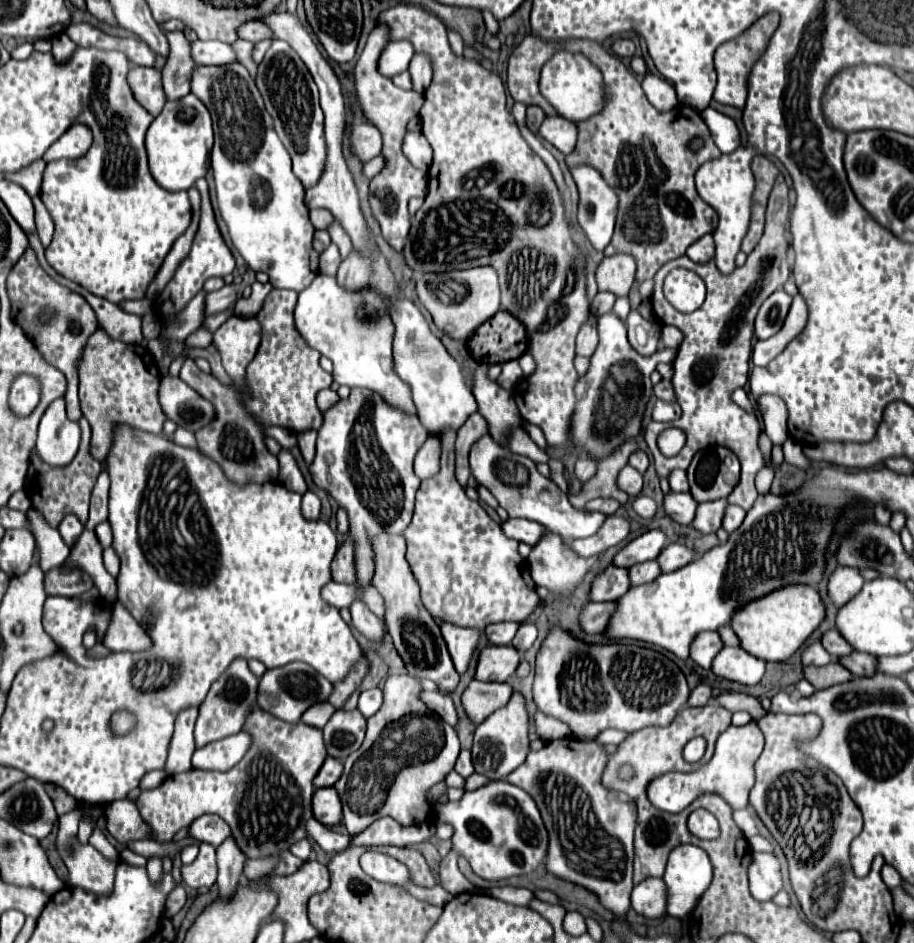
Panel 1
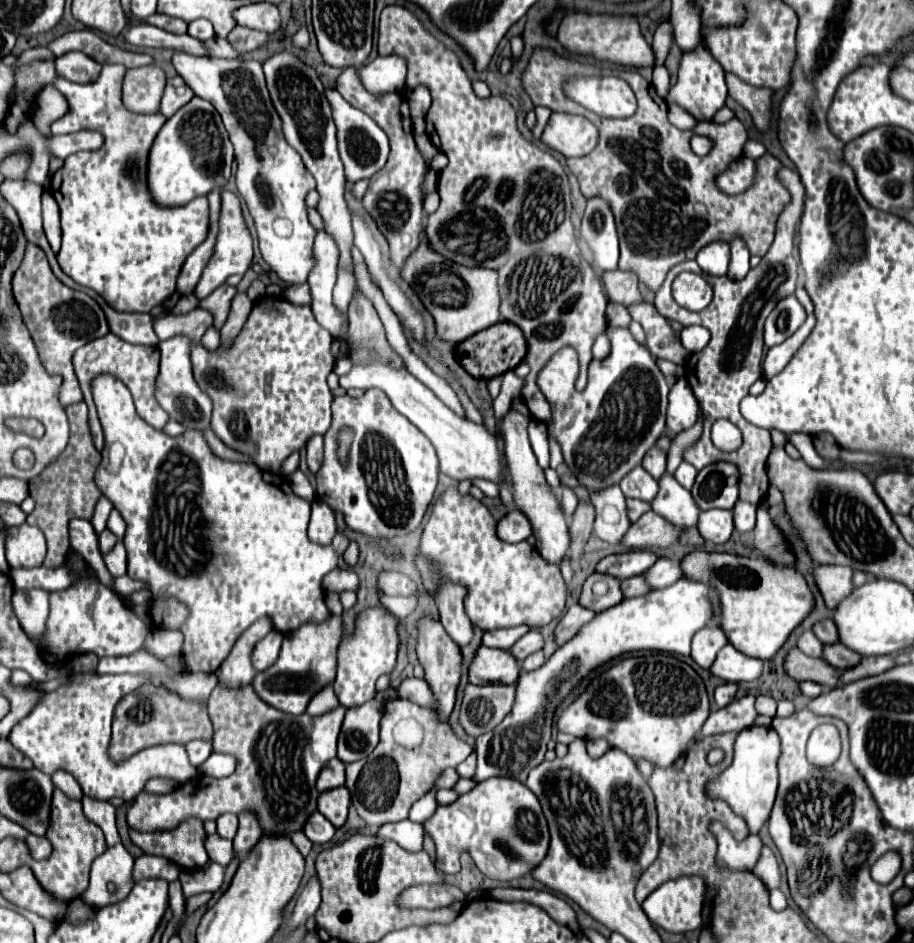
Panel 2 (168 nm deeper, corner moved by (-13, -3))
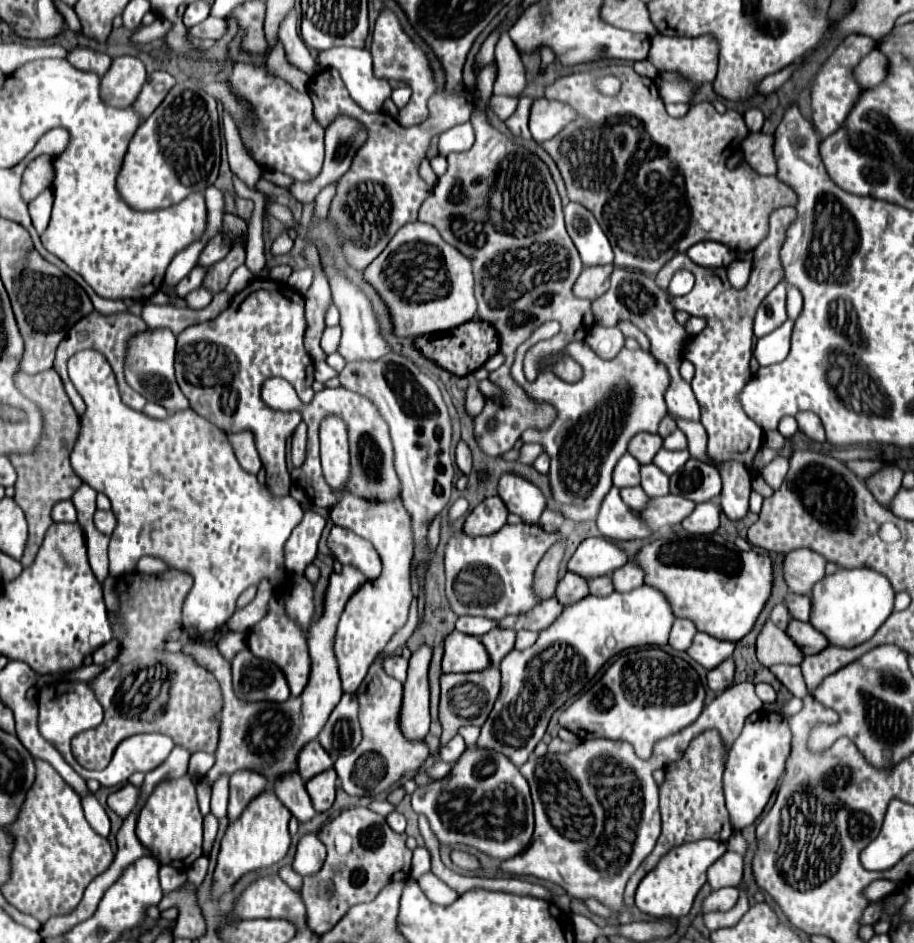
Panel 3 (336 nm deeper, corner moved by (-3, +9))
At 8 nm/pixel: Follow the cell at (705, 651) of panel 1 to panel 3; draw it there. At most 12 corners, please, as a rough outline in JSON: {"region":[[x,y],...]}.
{"region":[[676,618],[668,644],[686,650],[696,632],[690,620]]}

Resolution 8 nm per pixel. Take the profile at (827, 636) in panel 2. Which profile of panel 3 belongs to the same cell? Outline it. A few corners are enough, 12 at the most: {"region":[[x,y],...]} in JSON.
{"region":[[790,592],[788,612],[796,620],[808,622],[810,598]]}

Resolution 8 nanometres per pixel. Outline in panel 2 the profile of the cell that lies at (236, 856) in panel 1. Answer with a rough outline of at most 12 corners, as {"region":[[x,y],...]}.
{"region":[[240,814],[234,838],[238,858],[246,858],[260,840],[252,814]]}

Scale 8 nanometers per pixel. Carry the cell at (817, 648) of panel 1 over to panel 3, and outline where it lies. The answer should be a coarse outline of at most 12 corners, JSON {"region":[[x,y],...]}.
{"region":[[776,604],[770,612],[778,628],[786,630],[790,622],[788,608]]}

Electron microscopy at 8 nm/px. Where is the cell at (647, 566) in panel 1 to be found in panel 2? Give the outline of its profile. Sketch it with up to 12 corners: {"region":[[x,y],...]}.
{"region":[[646,576],[622,580],[624,598],[644,596],[650,592]]}

